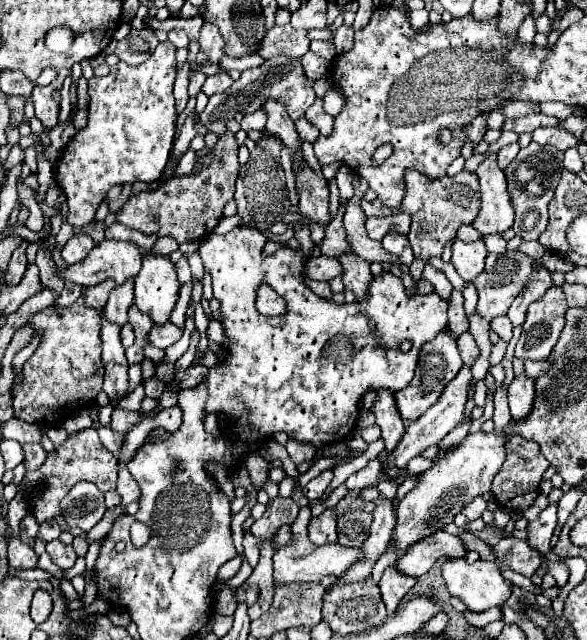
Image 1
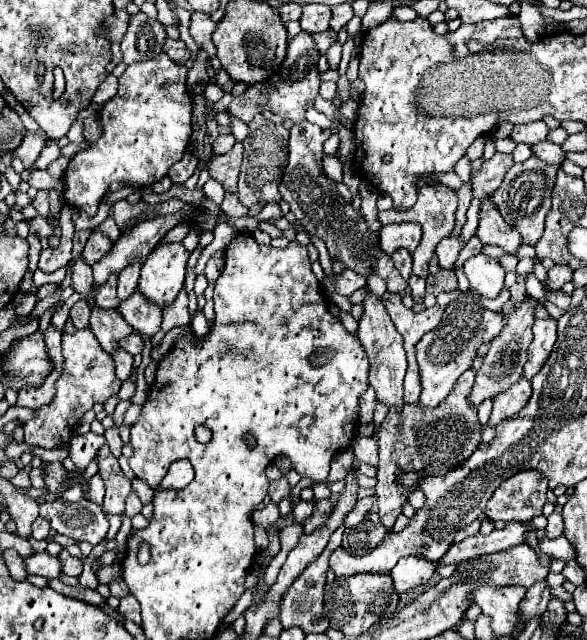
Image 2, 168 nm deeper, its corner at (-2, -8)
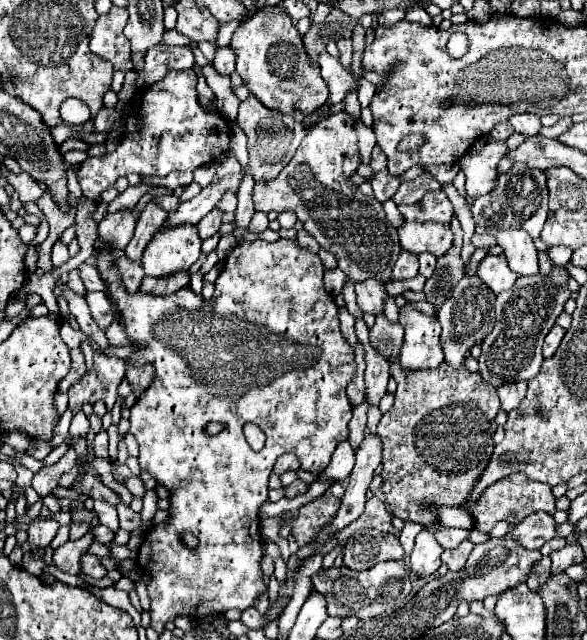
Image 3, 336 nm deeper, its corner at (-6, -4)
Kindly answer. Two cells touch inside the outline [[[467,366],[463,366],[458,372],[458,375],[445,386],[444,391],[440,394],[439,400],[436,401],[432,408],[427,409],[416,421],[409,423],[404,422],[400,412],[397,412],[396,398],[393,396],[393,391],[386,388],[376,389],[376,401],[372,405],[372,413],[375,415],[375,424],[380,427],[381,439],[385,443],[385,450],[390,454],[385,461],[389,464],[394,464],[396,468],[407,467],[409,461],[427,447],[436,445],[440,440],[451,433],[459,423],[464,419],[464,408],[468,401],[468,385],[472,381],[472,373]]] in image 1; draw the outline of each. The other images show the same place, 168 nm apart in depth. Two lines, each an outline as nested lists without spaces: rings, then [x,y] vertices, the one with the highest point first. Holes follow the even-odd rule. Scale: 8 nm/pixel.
[[[463,366],[458,372],[458,375],[445,386],[444,391],[440,394],[439,400],[436,401],[432,408],[427,409],[416,421],[406,423],[407,429],[404,436],[401,437],[399,445],[389,452],[385,461],[389,464],[394,464],[396,468],[407,467],[409,461],[418,455],[421,455],[422,451],[425,451],[427,447],[436,445],[440,440],[451,433],[459,423],[464,419],[464,408],[466,407],[466,401],[468,401],[468,385],[472,381],[472,373],[467,366]]]
[[[378,388],[376,401],[372,405],[372,413],[375,415],[375,424],[380,427],[381,439],[385,443],[385,450],[391,452],[399,445],[401,437],[407,429],[406,422],[397,412],[396,398],[393,391],[386,388]]]

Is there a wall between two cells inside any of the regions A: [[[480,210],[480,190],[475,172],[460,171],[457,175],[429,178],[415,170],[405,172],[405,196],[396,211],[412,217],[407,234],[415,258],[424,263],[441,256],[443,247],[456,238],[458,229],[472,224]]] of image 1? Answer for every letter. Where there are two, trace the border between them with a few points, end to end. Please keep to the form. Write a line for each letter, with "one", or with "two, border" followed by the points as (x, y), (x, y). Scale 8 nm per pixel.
A: one

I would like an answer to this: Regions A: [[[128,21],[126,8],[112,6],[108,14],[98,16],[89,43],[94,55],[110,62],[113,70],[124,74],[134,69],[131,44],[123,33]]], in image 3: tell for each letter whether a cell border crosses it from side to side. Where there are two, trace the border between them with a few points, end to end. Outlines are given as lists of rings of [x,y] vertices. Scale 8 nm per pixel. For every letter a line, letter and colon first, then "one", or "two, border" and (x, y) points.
A: one

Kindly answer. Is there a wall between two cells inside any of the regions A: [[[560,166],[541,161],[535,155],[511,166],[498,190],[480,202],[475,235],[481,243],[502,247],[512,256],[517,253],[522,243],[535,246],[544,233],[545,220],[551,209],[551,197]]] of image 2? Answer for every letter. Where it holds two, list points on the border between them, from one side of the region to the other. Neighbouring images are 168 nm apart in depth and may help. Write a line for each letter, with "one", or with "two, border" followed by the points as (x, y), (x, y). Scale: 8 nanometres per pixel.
A: two, border (491, 196), (490, 198), (497, 210), (519, 232), (522, 242)

